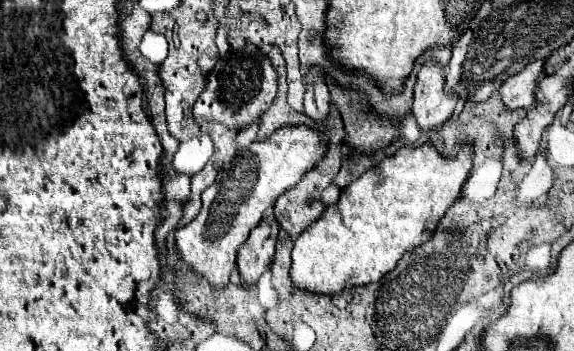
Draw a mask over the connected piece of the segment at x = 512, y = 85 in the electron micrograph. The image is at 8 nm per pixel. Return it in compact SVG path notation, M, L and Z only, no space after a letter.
M544 60L530 62L522 72L508 76L500 88L500 96L508 108L524 108L528 110L534 104L538 80L542 76Z

